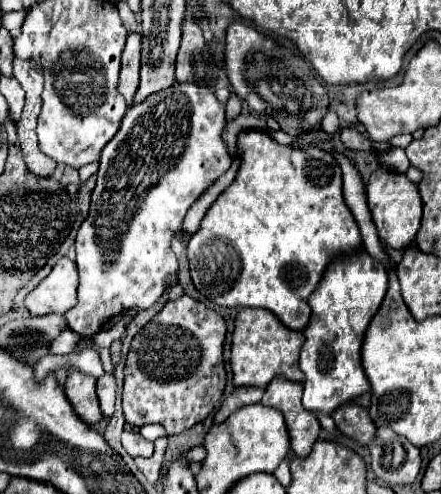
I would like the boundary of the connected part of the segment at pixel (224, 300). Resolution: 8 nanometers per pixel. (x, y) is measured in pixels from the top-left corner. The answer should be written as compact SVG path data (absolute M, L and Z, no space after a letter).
M242 131L238 135L242 165L234 183L214 201L200 229L188 243L190 275L194 287L222 307L262 307L272 311L286 327L304 331L310 323L310 295L320 285L326 267L340 255L362 249L358 223L342 197L342 173L328 151L318 145L304 149L276 143L266 131Z

